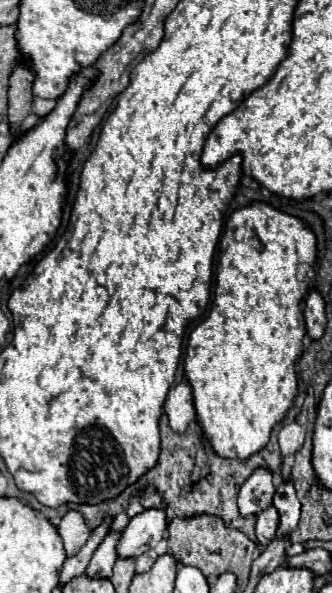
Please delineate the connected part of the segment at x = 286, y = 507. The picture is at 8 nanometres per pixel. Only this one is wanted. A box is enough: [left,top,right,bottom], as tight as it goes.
[274,479,300,535]

